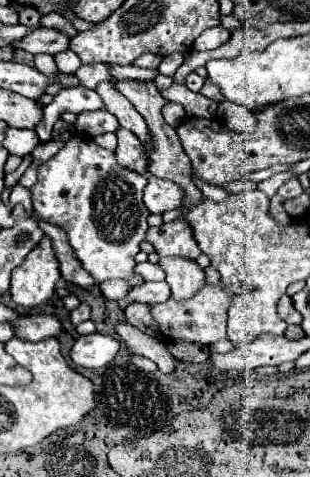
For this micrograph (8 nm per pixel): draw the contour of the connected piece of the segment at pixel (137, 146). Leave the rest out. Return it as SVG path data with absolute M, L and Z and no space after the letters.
M118 128L116 136L118 136L118 148L114 154L116 154L118 164L138 174L146 174L148 156L144 154L142 142L130 130L124 130L124 128Z

